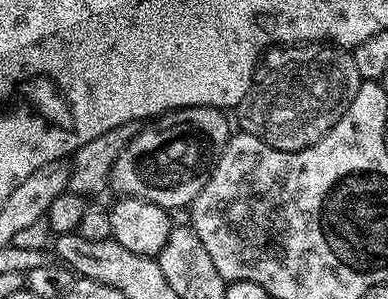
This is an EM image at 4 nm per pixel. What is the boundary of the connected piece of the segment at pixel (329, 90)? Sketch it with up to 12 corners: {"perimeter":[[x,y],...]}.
{"perimeter":[[328,48],[240,103],[239,129],[270,148],[310,148],[361,76]]}

